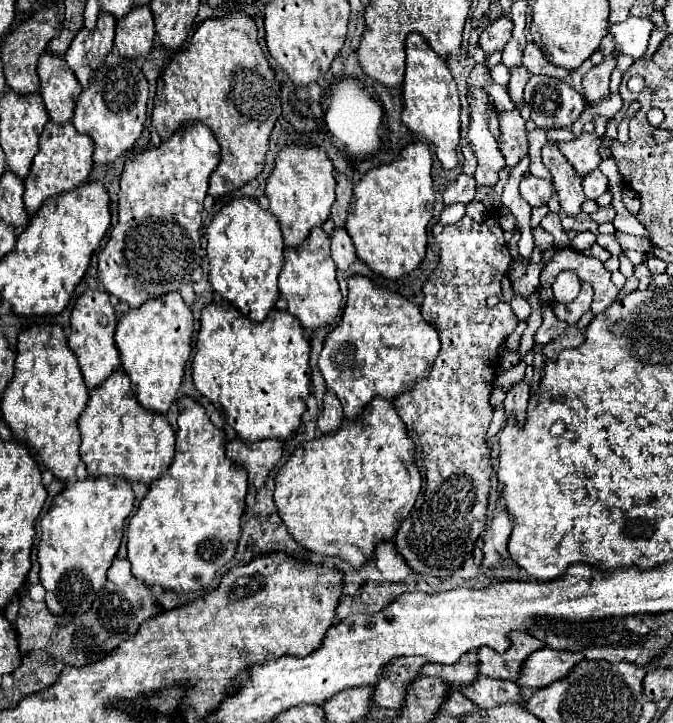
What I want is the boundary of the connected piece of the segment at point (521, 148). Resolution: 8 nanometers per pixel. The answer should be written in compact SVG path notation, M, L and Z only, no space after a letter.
M516 110L504 112L500 116L500 152L506 158L506 166L514 168L526 154L528 154L528 138L526 138L526 126L520 116L508 116L518 114Z

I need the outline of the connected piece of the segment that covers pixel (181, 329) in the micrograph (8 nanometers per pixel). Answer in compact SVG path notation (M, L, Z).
M178 292L146 300L140 308L128 310L120 316L114 340L120 350L122 368L128 372L134 394L144 408L166 414L172 406L184 376L186 360L192 352L192 330L192 312Z

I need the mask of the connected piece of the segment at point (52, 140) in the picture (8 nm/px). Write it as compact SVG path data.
M50 120L38 140L38 154L34 156L28 178L24 180L24 186L26 186L24 204L28 204L26 212L30 216L34 216L38 212L38 208L42 206L44 198L74 190L76 186L86 182L88 174L92 170L92 152L94 152L94 142L88 134L76 132L72 122L54 124Z

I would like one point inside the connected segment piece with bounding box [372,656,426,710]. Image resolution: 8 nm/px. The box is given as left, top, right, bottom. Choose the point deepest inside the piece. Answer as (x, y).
(388, 692)

